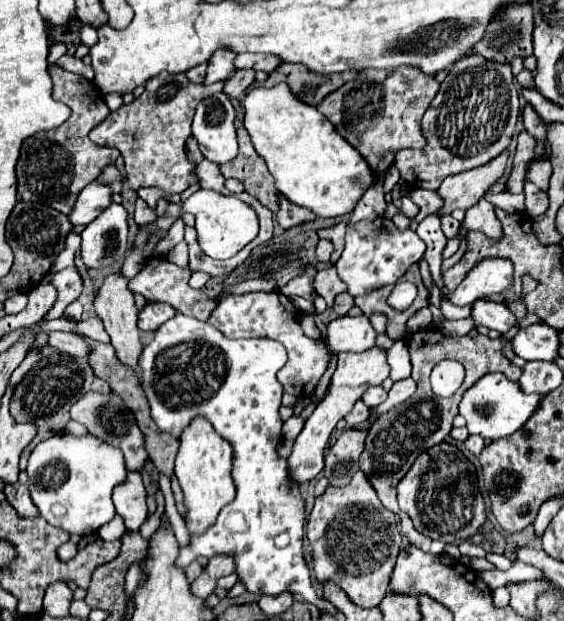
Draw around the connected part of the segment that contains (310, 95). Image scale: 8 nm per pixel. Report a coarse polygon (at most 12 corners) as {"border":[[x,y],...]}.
{"border":[[283,62],[263,84],[287,82],[303,102],[319,104],[347,72],[317,74]]}

